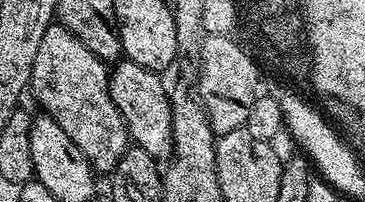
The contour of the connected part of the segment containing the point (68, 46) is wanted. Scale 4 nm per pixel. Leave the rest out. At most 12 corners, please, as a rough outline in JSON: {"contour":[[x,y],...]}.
{"contour":[[42,33],[30,95],[96,173],[130,146],[106,63]]}

